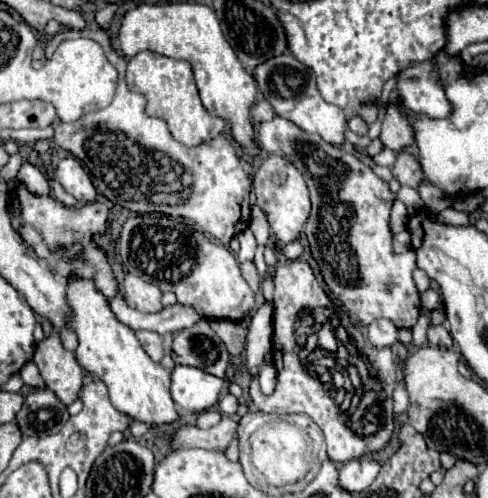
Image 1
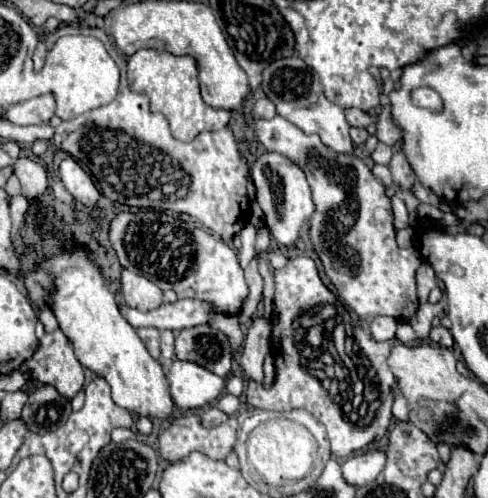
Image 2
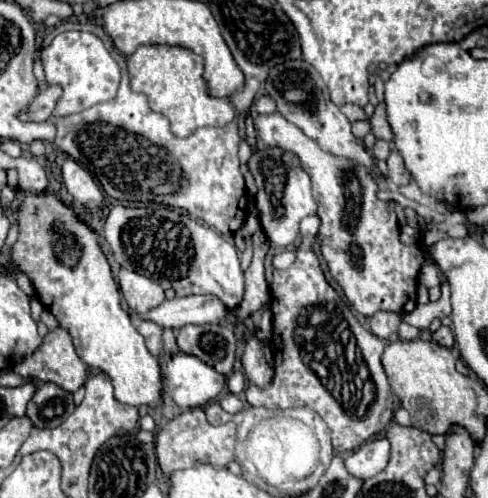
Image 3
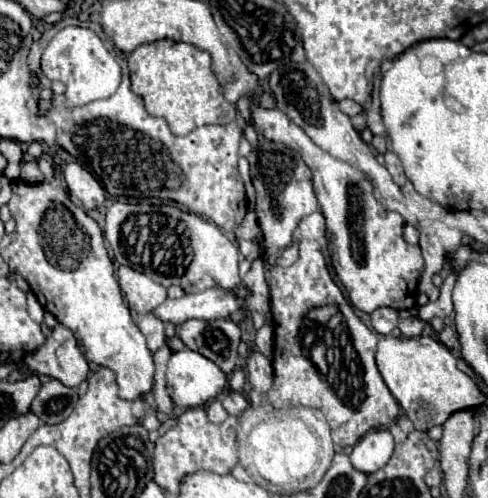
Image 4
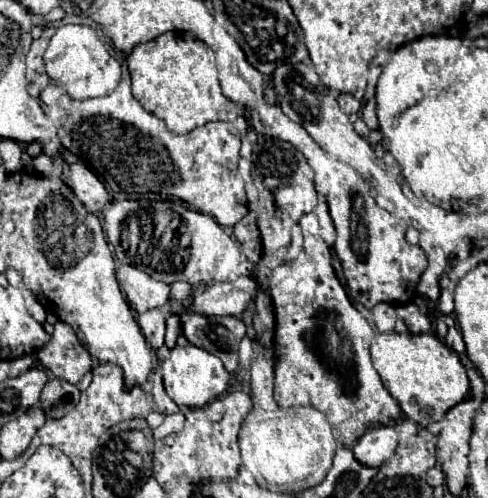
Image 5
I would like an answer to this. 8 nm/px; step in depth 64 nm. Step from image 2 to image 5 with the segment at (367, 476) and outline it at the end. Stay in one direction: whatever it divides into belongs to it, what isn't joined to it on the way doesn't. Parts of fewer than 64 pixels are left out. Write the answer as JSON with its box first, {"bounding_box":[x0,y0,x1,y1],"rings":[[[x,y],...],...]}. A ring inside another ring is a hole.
{"bounding_box":[352,426,398,468],"rings":[[[376,426],[364,432],[364,436],[352,446],[352,454],[366,466],[380,468],[396,452],[398,432],[394,426]]]}

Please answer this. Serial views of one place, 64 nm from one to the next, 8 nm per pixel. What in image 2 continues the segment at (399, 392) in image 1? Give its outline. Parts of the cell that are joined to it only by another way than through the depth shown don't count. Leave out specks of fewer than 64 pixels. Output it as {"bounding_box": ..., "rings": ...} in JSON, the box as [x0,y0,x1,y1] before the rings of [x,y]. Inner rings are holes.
{"bounding_box":[392,394,408,422],"rings":[[[400,394],[394,398],[394,408],[392,408],[392,414],[394,414],[394,418],[396,418],[396,420],[400,420],[400,422],[406,422],[406,420],[408,420],[406,400],[404,400]]]}

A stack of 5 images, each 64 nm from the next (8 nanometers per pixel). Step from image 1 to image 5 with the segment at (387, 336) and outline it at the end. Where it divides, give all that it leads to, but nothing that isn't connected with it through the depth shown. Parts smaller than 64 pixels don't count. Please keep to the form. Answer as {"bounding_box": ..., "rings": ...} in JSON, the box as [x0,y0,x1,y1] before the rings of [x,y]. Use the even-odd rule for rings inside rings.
{"bounding_box":[370,304,396,332],"rings":[[[376,304],[370,310],[370,322],[374,324],[374,328],[378,332],[392,332],[396,316],[394,316],[394,308],[390,304]]]}

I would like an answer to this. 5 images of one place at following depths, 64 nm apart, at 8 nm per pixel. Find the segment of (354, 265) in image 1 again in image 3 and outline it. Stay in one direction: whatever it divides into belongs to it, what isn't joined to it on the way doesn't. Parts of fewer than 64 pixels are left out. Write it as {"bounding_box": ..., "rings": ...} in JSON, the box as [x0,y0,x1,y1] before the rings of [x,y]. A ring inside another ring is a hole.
{"bounding_box":[254,112,424,316],"rings":[[[280,112],[254,114],[254,128],[264,144],[294,152],[300,158],[302,168],[310,172],[312,192],[318,202],[318,216],[322,220],[318,232],[322,256],[328,260],[330,274],[344,290],[348,302],[364,316],[372,316],[378,310],[398,314],[414,310],[418,274],[424,264],[424,254],[420,246],[406,246],[400,242],[398,216],[388,202],[376,198],[378,184],[370,172],[352,160],[320,150],[312,138],[280,116]]]}

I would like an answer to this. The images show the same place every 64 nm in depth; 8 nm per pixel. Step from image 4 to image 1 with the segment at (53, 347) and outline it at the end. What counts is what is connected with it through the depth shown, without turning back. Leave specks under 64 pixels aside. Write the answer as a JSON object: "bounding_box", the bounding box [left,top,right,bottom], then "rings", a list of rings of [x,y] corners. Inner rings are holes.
{"bounding_box":[32,332,84,404],"rings":[[[56,332],[38,342],[32,362],[38,366],[44,384],[64,404],[72,404],[78,398],[84,372],[74,354],[60,344],[60,336]]]}

